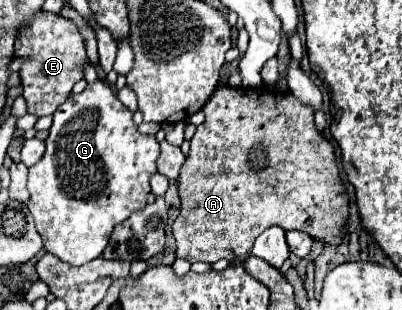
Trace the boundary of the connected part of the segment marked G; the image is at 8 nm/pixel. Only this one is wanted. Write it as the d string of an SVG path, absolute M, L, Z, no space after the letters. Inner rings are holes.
M98 80L88 84L82 94L72 94L54 112L50 136L46 138L46 152L28 174L28 208L34 216L36 230L44 240L44 250L70 266L82 266L102 256L114 226L146 206L146 198L150 194L150 176L156 172L158 156L158 140L138 132L136 124L132 122L132 112L118 100L116 92L112 92L106 82Z

